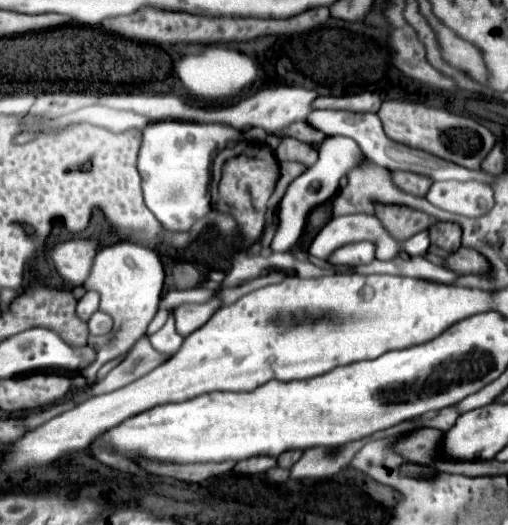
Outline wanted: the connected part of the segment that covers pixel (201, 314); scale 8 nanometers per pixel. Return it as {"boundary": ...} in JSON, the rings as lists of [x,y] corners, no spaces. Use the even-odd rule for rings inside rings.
{"boundary":[[[215,292],[207,302],[203,304],[181,304],[175,308],[175,322],[177,322],[177,332],[181,336],[189,336],[197,328],[201,328],[215,310],[221,308],[221,296]]]}

